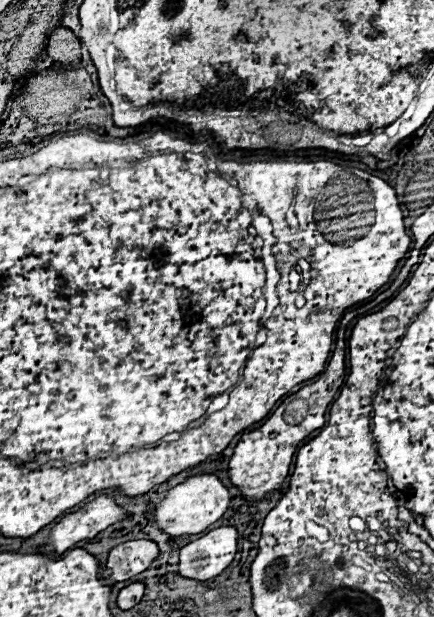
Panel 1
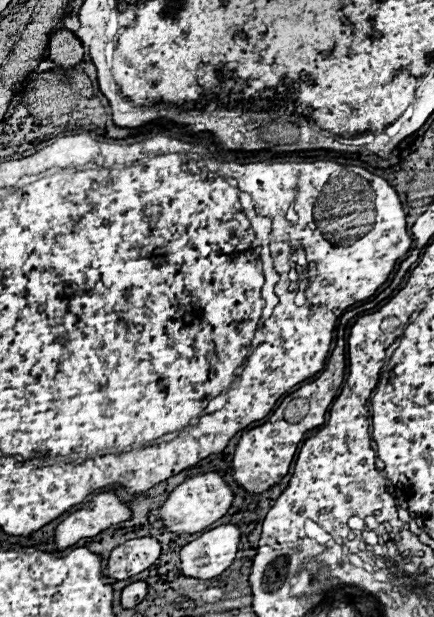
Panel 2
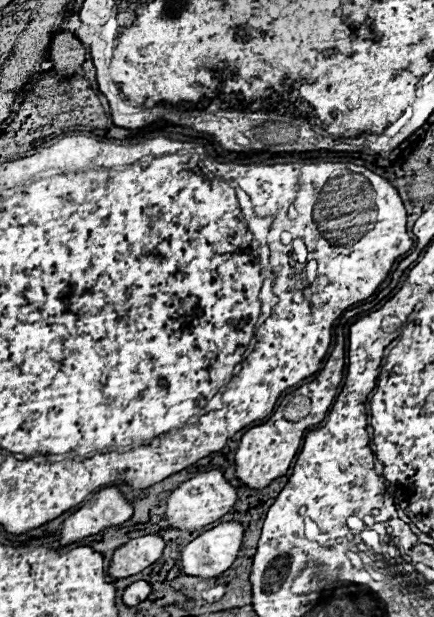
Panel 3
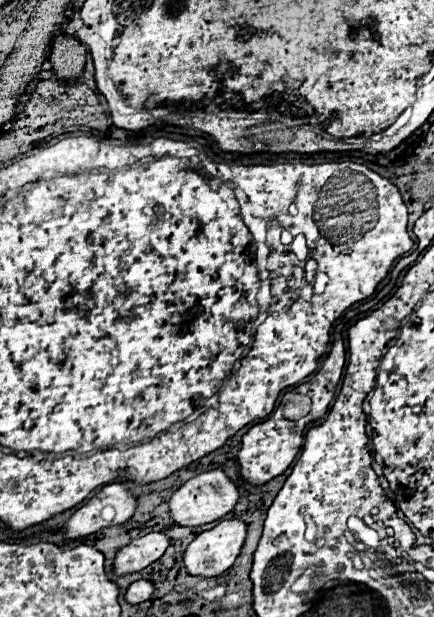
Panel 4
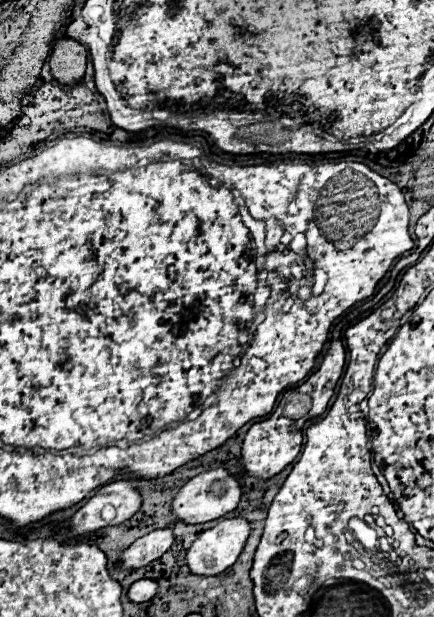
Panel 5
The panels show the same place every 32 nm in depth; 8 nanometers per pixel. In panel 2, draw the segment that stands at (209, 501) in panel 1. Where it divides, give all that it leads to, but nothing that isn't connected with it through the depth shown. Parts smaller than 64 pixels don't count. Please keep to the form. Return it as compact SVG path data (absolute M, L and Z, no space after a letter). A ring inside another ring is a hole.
M208 472L208 474L198 474L188 478L186 482L178 484L166 498L166 502L160 506L158 518L164 524L166 532L176 532L176 534L196 534L202 532L206 526L214 524L216 520L220 520L230 504L232 504L232 490L224 484L224 480L220 478L220 474L216 472Z

